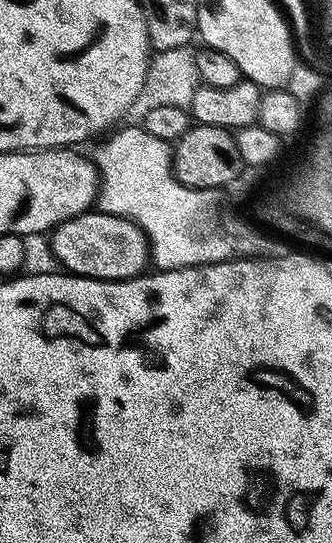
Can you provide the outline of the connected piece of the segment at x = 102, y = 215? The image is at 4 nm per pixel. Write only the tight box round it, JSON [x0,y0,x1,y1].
[50,210,151,282]

